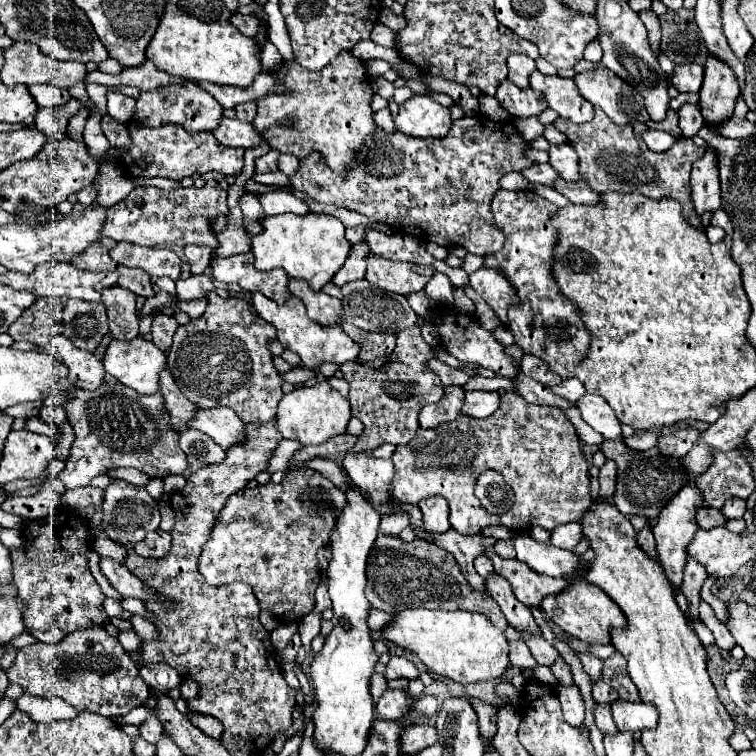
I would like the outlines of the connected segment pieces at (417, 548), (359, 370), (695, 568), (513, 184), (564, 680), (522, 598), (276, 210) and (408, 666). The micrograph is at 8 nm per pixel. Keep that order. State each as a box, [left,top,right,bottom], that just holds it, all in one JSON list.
[[367,536,509,630],[341,328,445,448],[681,558,707,618],[499,172,529,190],[551,658,575,686],[483,548,571,604],[261,192,309,216],[384,656,420,680]]

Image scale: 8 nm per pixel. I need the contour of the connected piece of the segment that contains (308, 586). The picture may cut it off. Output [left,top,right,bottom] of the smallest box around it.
[199,468,345,622]

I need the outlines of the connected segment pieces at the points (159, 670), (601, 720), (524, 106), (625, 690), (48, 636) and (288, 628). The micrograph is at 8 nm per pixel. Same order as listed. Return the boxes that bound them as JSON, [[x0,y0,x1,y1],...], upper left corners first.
[[141,664,181,694],[595,706,617,736],[497,80,547,118],[603,654,639,702],[33,628,67,644],[271,624,297,652]]

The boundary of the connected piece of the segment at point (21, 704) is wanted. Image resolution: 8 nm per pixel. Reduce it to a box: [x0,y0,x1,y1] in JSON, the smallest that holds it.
[17,694,85,722]

